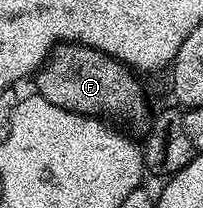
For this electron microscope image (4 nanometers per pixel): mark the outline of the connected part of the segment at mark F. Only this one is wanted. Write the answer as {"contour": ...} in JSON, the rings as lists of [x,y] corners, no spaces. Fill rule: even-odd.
{"contour":[[[57,43],[50,51],[46,62],[34,72],[32,82],[34,82],[33,90],[41,99],[52,101],[52,105],[60,105],[60,109],[68,109],[77,115],[105,117],[110,121],[118,121],[114,120],[118,118],[145,120],[146,95],[133,75],[135,74],[125,64],[110,58],[95,47],[84,47],[80,43]]]}

